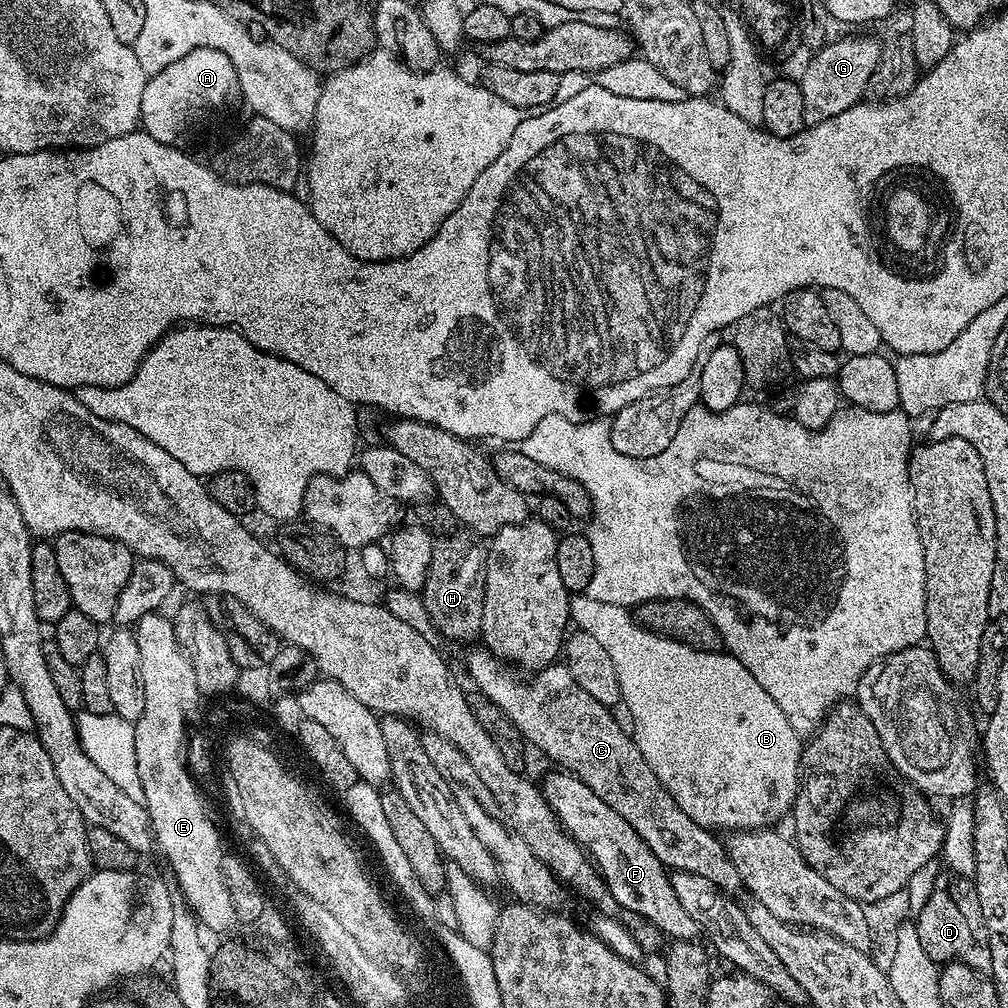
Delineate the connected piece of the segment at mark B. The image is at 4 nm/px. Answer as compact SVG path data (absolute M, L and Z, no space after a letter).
M576 594L571 597L568 615L571 623L579 631L594 634L594 638L598 638L598 642L606 649L606 654L610 654L610 662L614 662L614 670L618 674L618 686L623 707L628 707L628 712L632 715L630 735L635 740L638 750L642 750L642 758L646 758L646 762L650 762L650 770L654 770L654 774L658 774L658 782L662 782L662 786L666 786L669 794L676 799L676 805L691 820L709 830L720 830L716 828L755 830L775 825L775 820L780 820L783 816L785 819L791 813L792 805L796 803L796 792L804 789L809 774L806 763L800 761L800 753L808 754L812 744L819 739L820 733L827 728L828 716L817 720L816 725L813 725L812 729L808 729L808 732L796 732L794 726L790 726L790 722L786 722L786 714L782 714L778 702L774 702L774 698L770 698L770 694L766 694L766 690L762 690L758 678L754 678L754 674L750 674L750 670L746 670L746 666L742 666L742 662L738 662L736 656L724 650L703 652L697 648L686 646L682 642L668 640L665 636L656 636L636 623L635 615L622 606L610 606L610 602L598 602L598 598L590 598L586 594Z

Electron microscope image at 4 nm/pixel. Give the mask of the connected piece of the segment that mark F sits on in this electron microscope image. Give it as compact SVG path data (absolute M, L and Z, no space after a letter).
M567 770L552 771L556 772L550 773L542 783L544 797L548 799L565 832L588 853L617 905L625 908L625 913L649 920L665 937L672 936L668 938L673 941L696 940L702 932L700 924L690 916L682 902L678 902L669 869L652 853L638 830L634 830L634 826L630 826L630 822L626 822L618 810L606 806L606 802L602 802L602 798L598 798L598 794L594 794L586 782Z

